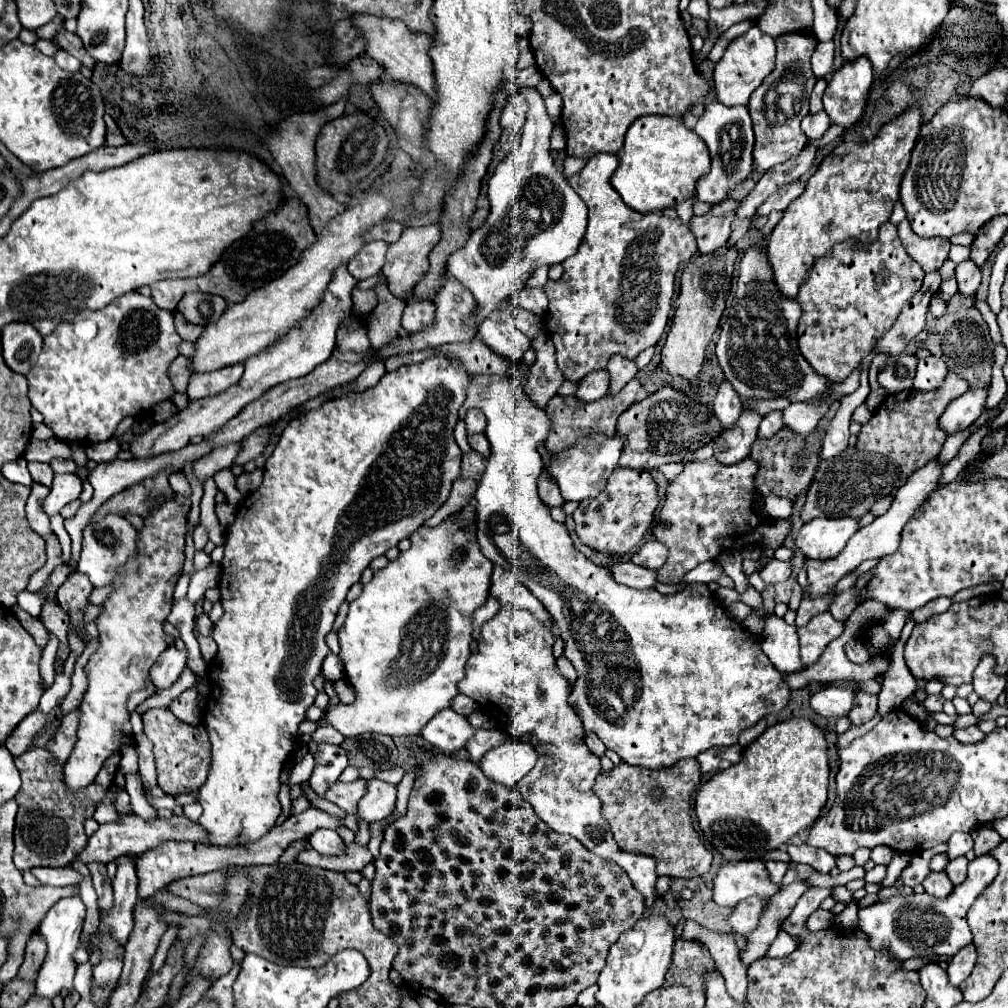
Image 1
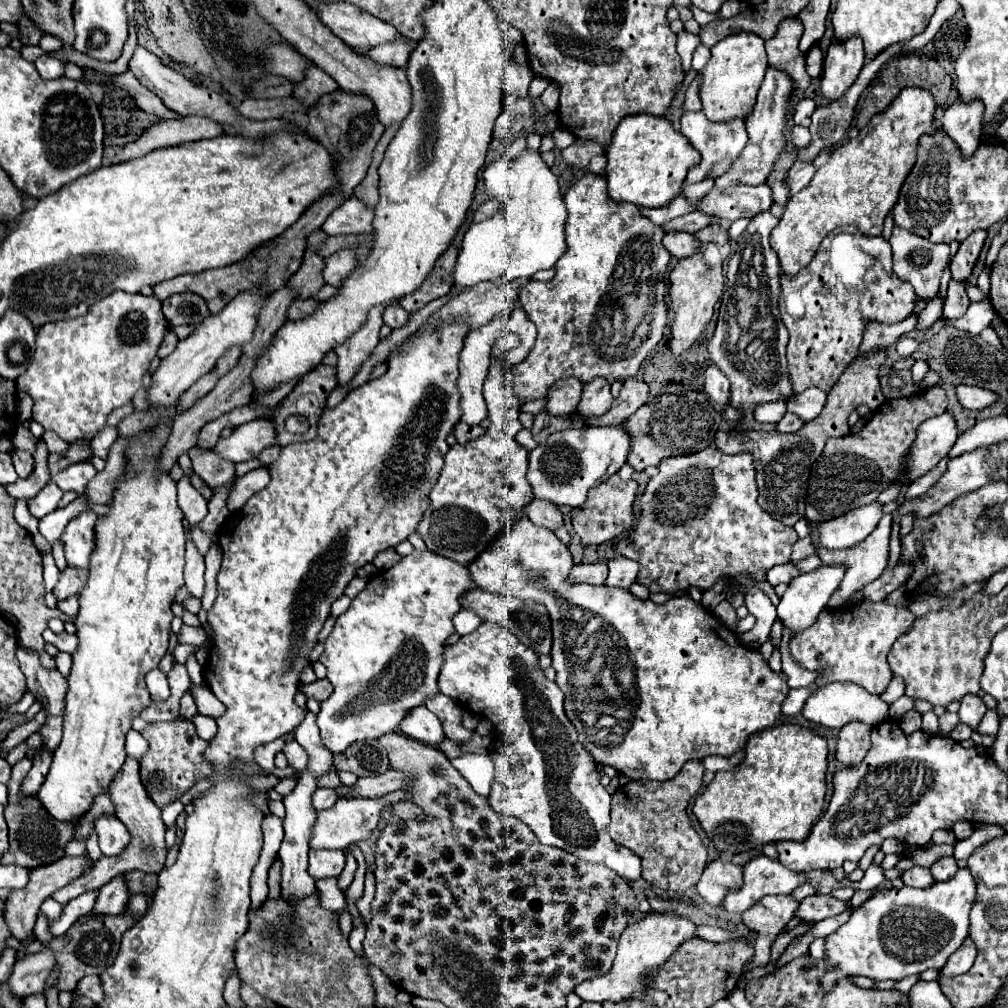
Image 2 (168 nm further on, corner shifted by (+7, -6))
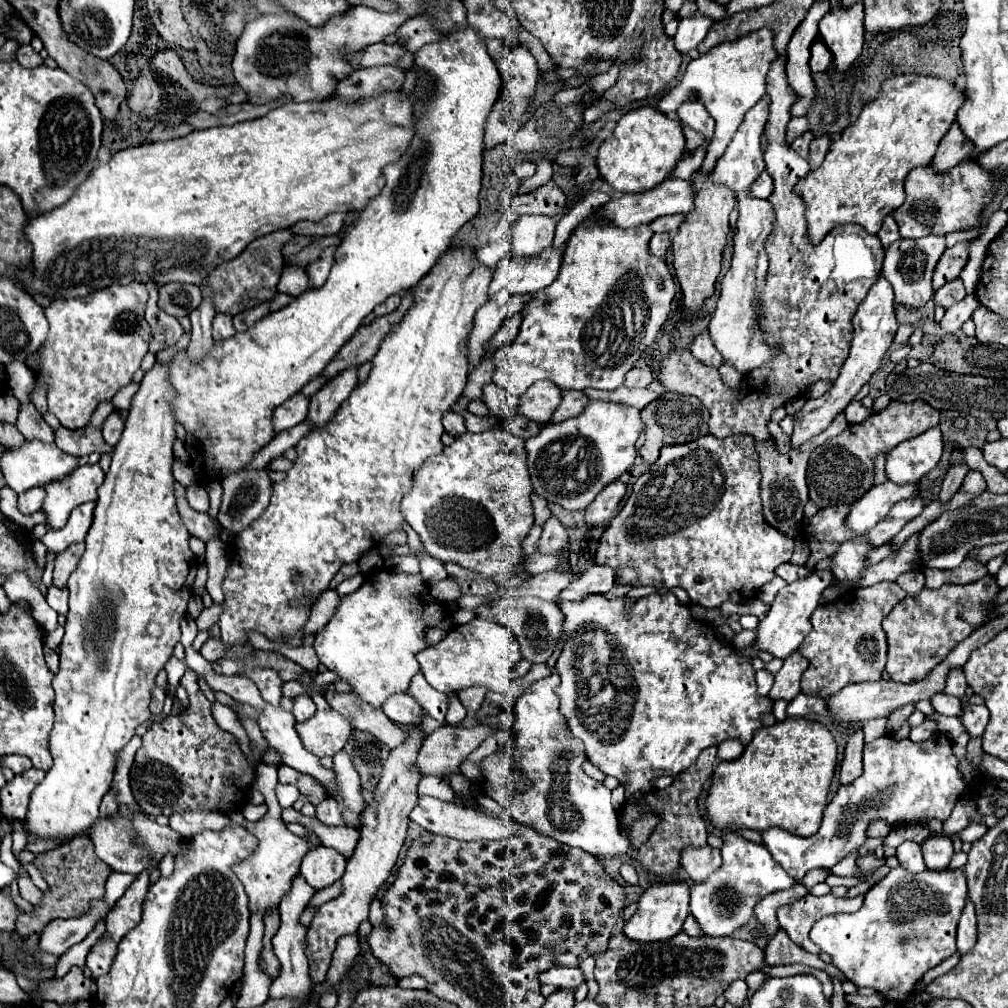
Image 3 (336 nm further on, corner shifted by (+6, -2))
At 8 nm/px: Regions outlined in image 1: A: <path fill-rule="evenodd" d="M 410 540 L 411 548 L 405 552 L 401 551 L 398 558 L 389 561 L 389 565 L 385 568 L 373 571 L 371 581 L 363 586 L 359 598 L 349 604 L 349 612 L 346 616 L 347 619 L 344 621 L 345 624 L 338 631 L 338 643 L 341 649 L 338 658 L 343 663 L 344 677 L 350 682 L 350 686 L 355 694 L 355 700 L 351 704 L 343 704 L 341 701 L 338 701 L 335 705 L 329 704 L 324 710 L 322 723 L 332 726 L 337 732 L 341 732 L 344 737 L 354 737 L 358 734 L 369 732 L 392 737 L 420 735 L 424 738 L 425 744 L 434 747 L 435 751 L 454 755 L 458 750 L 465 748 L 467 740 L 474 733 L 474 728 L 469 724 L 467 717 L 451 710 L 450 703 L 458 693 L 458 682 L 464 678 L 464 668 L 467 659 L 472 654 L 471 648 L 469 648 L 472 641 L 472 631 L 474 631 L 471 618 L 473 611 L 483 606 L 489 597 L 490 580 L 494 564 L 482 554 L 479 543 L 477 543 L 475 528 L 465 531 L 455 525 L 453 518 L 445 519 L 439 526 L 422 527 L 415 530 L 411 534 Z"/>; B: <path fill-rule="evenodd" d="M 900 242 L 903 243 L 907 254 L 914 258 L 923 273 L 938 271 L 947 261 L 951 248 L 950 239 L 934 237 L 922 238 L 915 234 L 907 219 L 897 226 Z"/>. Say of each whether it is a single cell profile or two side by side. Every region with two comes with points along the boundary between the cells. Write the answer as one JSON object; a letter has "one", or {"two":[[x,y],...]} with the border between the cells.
{"A":{"two":[[449,708],[446,707],[440,710],[420,730],[420,734]]},"B":"one"}

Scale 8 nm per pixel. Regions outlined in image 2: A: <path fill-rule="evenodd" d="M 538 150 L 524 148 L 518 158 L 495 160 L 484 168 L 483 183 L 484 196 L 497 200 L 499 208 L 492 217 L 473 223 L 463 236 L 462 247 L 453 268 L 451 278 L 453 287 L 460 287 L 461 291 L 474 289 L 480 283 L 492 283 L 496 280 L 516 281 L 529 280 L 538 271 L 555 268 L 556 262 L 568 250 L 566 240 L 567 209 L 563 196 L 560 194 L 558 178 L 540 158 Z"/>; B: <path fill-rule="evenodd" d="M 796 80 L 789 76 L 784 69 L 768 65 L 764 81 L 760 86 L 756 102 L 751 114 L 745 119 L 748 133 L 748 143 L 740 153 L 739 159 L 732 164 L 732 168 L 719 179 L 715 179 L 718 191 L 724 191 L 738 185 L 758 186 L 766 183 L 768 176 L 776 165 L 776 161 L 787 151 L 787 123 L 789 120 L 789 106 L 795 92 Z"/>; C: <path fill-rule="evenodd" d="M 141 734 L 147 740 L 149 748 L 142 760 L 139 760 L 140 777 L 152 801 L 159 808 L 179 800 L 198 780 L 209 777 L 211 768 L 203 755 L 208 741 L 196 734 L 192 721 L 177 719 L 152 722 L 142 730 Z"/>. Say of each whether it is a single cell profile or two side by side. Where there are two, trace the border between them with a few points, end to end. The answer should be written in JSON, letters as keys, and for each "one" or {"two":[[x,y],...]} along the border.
{"A":"one","B":"one","C":"one"}

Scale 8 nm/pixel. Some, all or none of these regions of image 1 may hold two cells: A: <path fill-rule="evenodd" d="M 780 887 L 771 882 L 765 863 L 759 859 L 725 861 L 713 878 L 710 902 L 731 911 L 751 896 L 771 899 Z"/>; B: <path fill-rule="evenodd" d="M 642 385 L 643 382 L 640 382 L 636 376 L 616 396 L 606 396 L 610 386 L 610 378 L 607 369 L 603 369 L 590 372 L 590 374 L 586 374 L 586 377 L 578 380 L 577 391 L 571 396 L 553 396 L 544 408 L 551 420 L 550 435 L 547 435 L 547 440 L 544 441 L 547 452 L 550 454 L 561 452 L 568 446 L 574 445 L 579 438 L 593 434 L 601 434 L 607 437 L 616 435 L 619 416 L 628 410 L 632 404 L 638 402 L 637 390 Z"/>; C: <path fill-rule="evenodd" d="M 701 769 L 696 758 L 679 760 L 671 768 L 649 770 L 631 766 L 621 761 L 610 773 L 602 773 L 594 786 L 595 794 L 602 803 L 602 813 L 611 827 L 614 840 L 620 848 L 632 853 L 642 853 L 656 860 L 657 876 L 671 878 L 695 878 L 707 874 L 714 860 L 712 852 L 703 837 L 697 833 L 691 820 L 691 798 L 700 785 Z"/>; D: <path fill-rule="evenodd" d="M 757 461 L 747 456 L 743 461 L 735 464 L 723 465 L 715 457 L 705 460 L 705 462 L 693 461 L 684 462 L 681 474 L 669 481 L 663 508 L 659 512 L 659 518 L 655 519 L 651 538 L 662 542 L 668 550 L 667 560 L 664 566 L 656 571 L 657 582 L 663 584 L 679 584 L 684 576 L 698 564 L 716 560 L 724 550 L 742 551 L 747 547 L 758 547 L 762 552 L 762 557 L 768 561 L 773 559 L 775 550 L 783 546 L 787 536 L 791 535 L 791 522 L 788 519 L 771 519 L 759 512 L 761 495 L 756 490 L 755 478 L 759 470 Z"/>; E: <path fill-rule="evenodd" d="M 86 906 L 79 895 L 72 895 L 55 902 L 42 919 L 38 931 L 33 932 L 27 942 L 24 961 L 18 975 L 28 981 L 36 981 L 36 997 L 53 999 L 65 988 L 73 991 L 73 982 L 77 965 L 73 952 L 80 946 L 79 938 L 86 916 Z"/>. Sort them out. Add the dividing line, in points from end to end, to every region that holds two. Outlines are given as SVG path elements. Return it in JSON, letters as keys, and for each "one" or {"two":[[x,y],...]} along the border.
{"A":"one","B":{"two":[[571,395],[582,401],[592,401],[603,395],[605,396]]},"C":"one","D":"one","E":{"two":[[38,930],[47,948],[42,963],[39,966],[36,980]]}}

